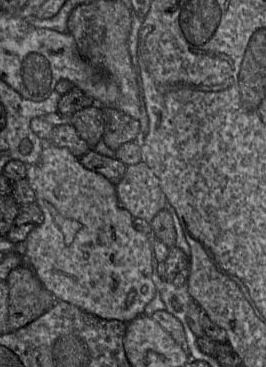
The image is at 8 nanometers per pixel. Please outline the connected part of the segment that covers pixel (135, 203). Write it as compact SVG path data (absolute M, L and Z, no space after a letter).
M143 161L126 167L116 192L123 208L149 223L168 204L158 177Z

